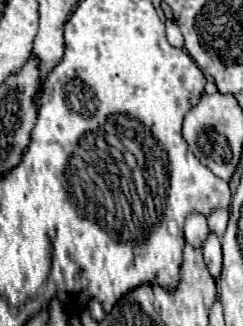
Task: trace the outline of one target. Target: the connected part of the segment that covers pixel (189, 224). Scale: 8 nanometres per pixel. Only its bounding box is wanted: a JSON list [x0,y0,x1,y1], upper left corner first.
[185,213,209,249]

